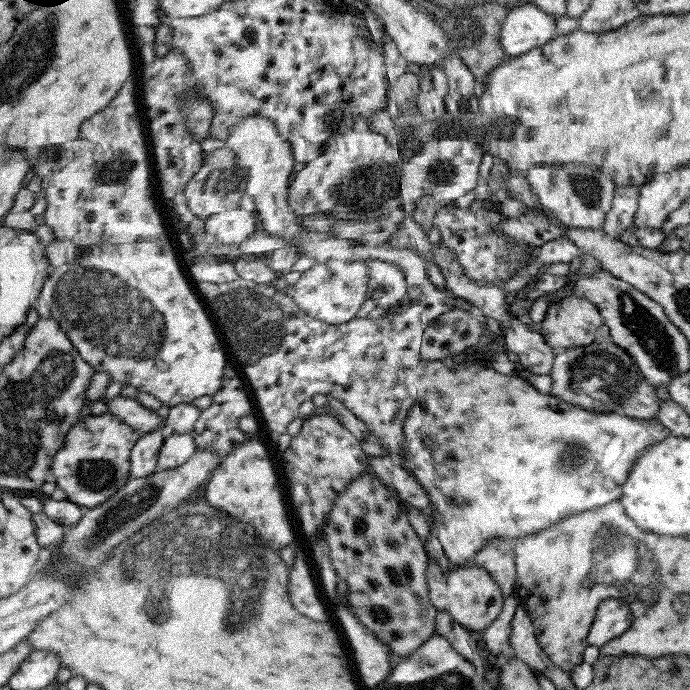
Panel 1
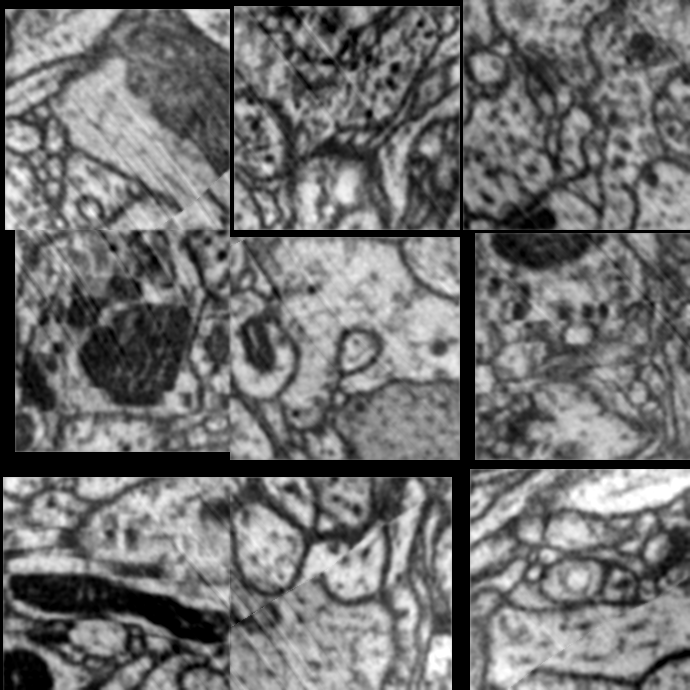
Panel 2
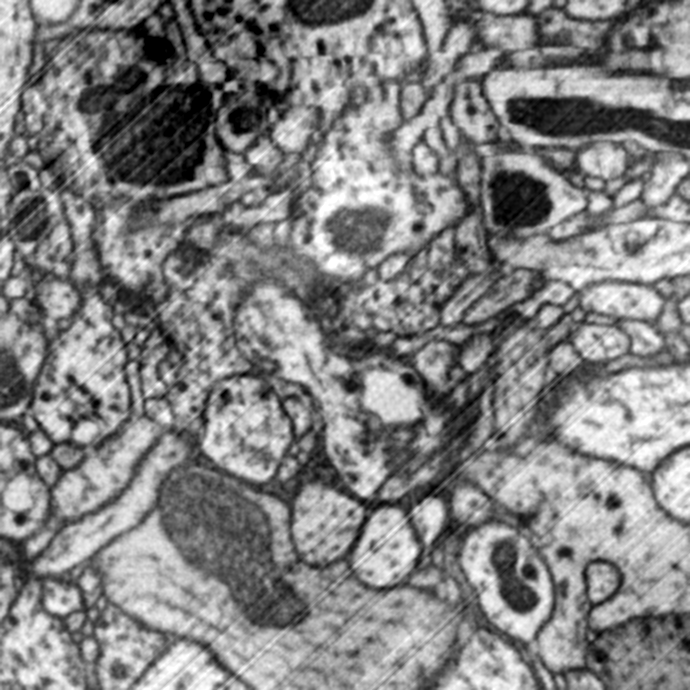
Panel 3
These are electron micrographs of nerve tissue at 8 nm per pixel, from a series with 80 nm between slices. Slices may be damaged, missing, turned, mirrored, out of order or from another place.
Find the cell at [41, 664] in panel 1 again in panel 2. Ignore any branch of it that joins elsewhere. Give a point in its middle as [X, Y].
[24, 138]

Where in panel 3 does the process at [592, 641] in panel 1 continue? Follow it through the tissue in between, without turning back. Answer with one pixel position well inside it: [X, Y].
[602, 581]

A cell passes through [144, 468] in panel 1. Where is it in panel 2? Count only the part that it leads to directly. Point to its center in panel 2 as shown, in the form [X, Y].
[576, 128]

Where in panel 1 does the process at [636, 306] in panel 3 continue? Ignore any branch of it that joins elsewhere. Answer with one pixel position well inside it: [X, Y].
[572, 322]

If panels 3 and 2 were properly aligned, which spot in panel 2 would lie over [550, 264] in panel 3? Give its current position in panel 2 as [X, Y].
[522, 498]

